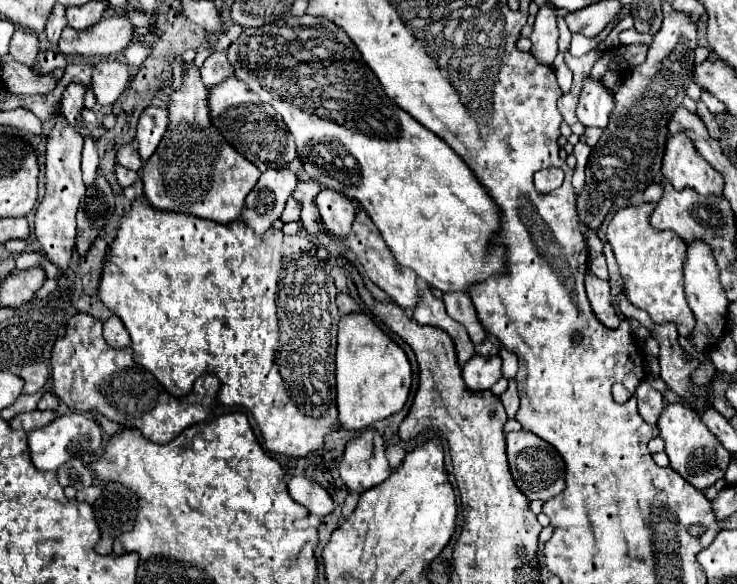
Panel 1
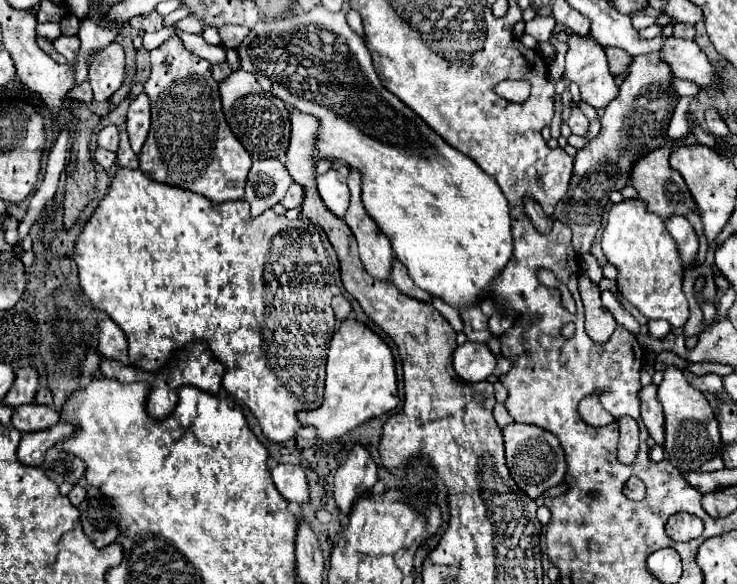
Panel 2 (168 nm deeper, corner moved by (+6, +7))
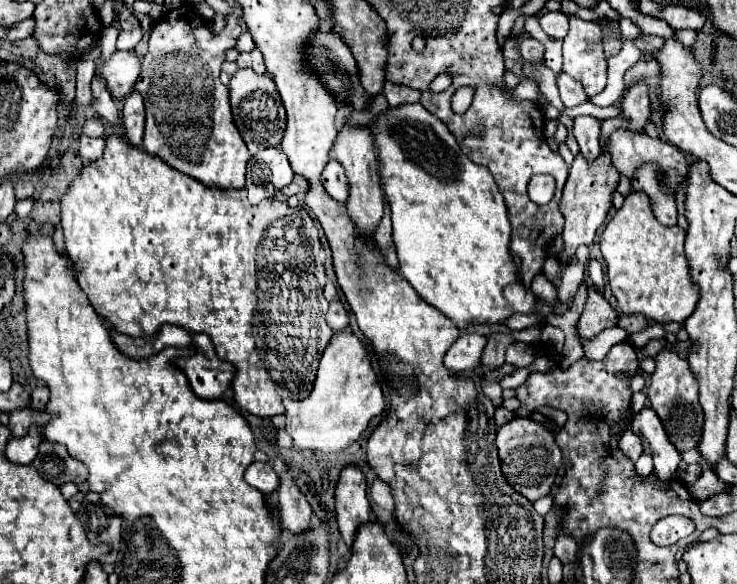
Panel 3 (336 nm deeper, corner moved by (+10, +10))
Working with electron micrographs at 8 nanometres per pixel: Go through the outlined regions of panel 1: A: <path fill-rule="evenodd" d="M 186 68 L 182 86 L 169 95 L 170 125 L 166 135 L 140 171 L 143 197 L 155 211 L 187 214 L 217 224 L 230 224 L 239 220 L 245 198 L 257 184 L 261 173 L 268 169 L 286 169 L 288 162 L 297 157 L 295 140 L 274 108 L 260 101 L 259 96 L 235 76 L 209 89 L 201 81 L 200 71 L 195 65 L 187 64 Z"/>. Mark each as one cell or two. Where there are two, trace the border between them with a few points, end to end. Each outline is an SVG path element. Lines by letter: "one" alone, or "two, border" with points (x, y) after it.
A: two, border (209, 89), (206, 92), (206, 108), (209, 122), (229, 145), (248, 159), (261, 172)

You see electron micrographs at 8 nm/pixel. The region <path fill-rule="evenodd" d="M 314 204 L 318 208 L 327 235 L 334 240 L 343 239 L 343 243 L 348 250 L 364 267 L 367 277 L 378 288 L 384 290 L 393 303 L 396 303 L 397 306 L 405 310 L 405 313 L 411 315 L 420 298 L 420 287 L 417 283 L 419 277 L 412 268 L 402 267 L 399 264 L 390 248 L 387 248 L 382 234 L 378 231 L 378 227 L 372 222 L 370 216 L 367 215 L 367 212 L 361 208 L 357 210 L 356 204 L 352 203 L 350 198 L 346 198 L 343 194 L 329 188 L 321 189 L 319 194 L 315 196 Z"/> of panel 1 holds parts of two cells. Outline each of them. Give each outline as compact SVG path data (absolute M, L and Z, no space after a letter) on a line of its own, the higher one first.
M322 188L315 196L315 207L327 235L335 239L346 239L354 224L357 206L350 198L335 190Z
M358 208L354 224L350 231L350 235L343 239L343 243L348 250L352 252L355 258L360 261L366 271L367 277L378 288L384 290L388 297L391 298L393 303L403 308L405 313L412 314L416 309L420 298L420 287L418 287L418 275L412 268L402 267L398 260L395 259L394 254L387 248L386 242L383 240L382 234L378 231L378 227L372 222L370 216L364 209Z

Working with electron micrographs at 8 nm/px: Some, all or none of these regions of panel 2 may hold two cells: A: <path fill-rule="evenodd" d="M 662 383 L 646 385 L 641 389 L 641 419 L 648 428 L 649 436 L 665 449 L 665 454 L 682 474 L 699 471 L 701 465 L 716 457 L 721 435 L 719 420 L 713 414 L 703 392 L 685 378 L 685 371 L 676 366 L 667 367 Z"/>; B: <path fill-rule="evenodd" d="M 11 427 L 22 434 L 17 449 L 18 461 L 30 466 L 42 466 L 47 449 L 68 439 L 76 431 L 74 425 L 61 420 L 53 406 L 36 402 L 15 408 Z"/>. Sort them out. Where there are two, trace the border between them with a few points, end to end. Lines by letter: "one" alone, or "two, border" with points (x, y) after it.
A: two, border (658, 387), (656, 389), (656, 396), (664, 415), (664, 446)
B: two, border (61, 421), (56, 422), (51, 427), (22, 434)

